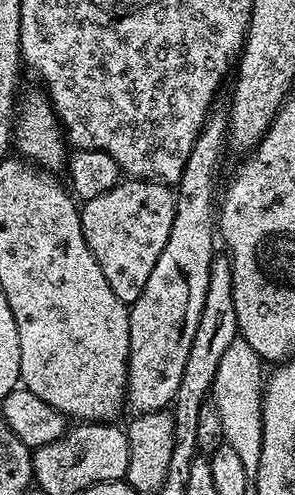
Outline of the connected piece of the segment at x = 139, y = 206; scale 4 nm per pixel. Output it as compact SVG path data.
M134 178L120 179L119 184L105 194L82 201L79 217L85 242L93 258L97 258L105 282L109 282L113 294L123 304L130 306L141 298L145 282L149 282L149 274L153 266L157 266L161 250L165 250L169 230L173 230L175 202L176 197L168 185Z

